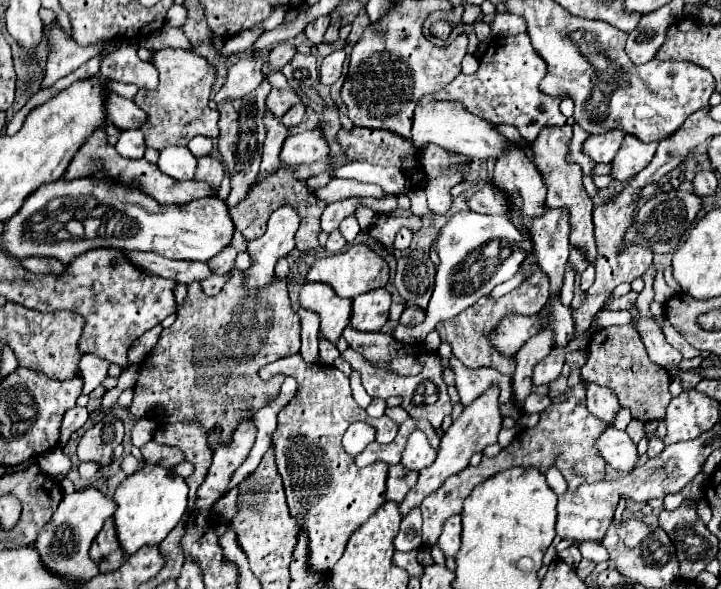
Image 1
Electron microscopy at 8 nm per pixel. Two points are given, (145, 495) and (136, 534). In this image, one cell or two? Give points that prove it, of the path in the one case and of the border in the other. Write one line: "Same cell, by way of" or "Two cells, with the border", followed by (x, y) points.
Same cell, by way of (145, 517)

